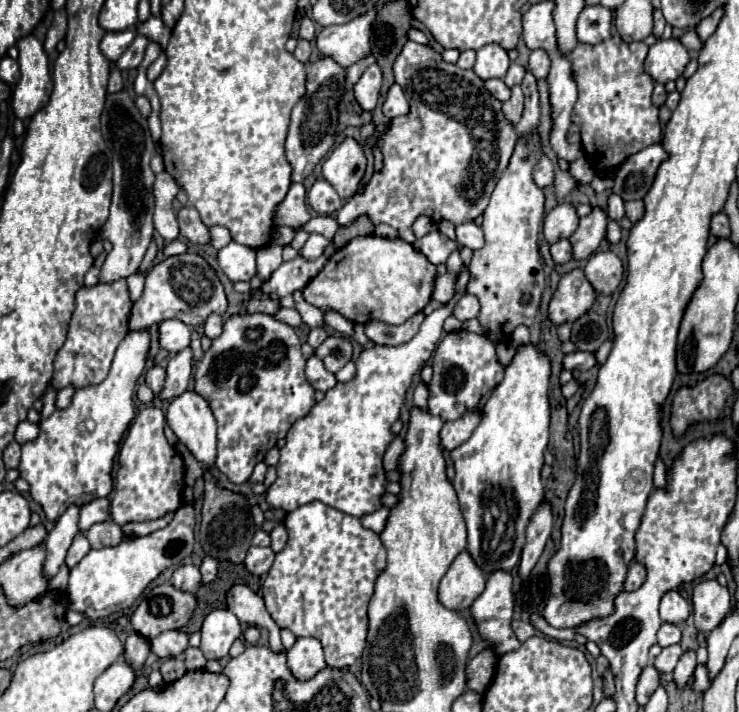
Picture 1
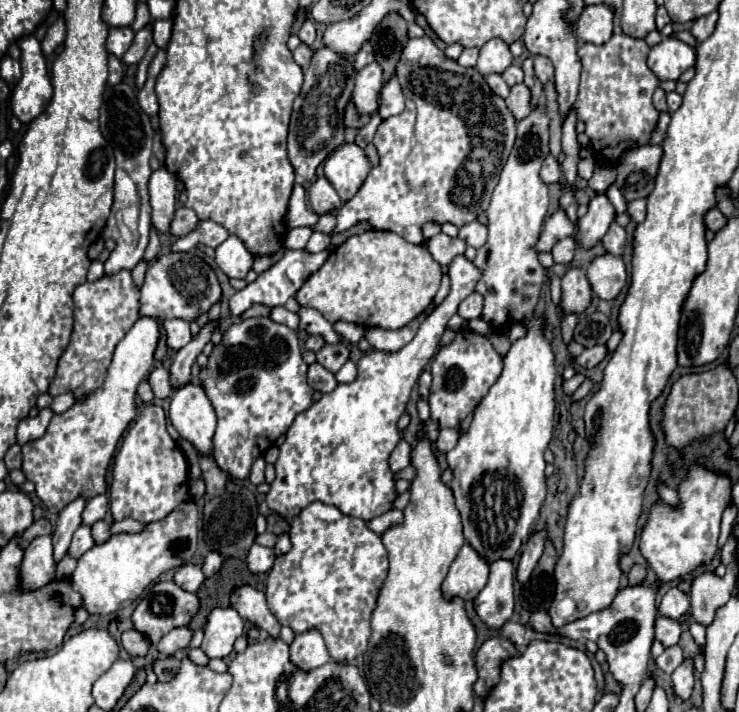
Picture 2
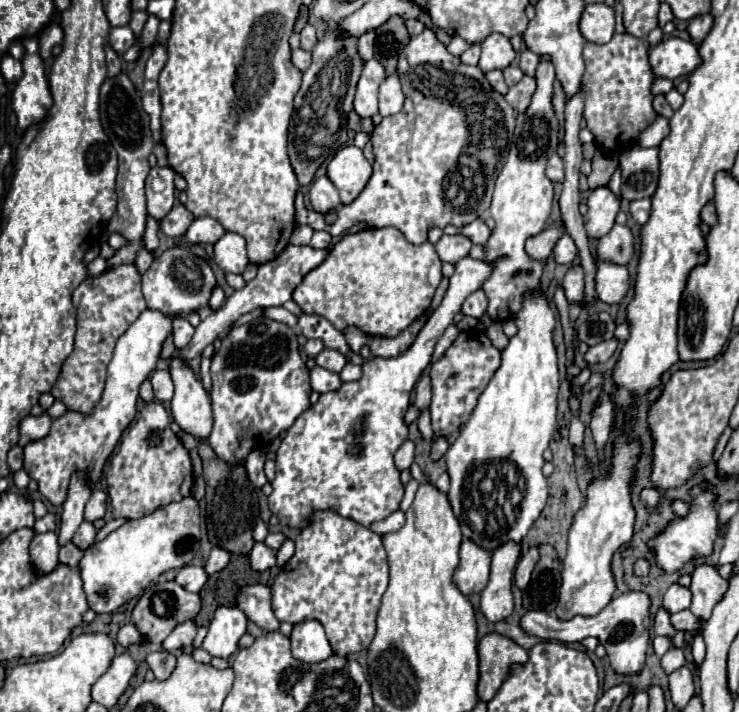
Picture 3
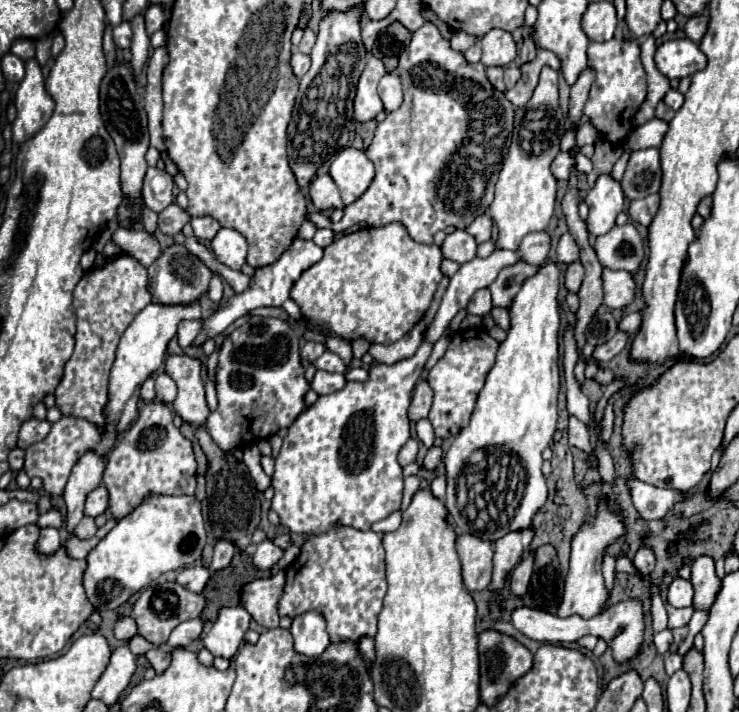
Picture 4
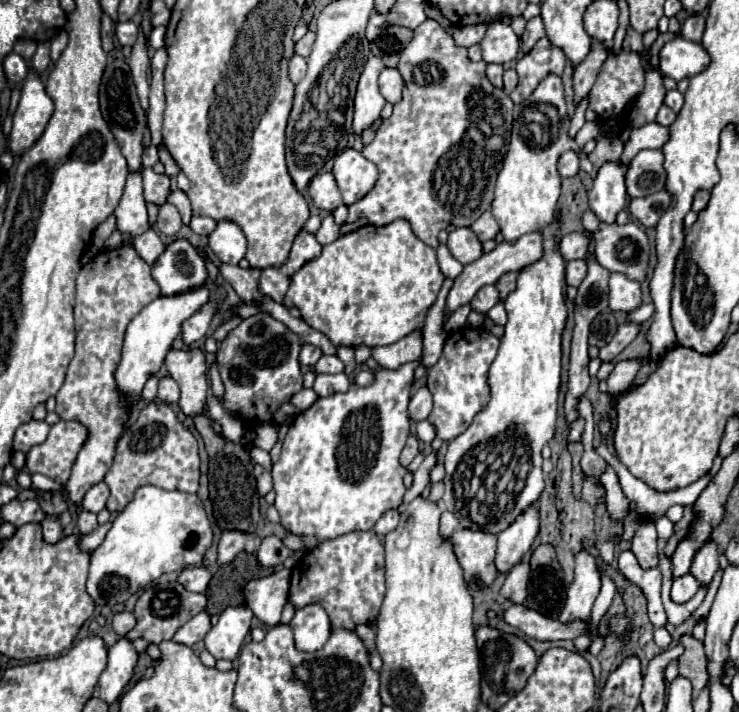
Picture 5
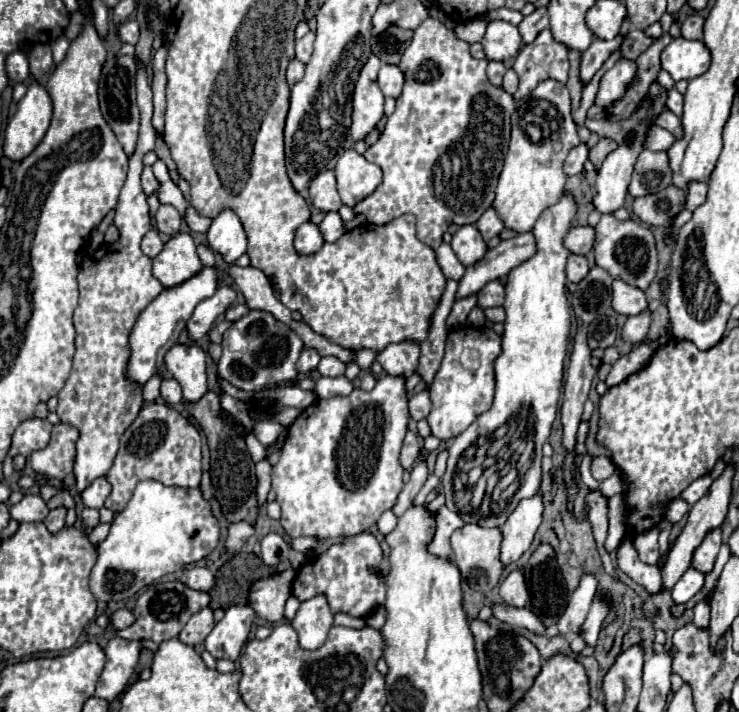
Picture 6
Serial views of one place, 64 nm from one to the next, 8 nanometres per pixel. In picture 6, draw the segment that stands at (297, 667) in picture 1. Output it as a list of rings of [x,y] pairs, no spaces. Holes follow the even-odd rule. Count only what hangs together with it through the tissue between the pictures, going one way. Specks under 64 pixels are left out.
[[[314,596],[300,604],[294,620],[290,622],[298,634],[298,642],[304,650],[316,650],[324,644],[328,628],[334,624],[334,616],[324,596]]]

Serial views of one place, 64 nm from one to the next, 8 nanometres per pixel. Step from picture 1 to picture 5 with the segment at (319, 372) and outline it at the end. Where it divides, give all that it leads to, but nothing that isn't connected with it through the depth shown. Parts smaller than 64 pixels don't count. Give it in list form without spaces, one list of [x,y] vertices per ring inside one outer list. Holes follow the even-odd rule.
[[[316,374],[314,392],[318,396],[330,396],[334,392],[346,392],[350,388],[350,378],[346,374]]]

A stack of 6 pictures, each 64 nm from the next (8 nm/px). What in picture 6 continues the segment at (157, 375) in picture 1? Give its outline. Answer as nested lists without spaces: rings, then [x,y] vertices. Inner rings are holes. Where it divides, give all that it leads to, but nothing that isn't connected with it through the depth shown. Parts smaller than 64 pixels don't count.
[[[162,380],[162,386],[160,386],[160,396],[164,398],[164,402],[168,404],[180,404],[182,402],[182,388],[176,380]]]

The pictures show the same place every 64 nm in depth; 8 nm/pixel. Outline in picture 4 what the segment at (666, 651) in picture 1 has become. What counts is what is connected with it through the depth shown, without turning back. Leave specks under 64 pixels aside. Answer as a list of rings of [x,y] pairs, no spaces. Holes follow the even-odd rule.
[[[668,652],[664,656],[664,668],[666,668],[666,674],[674,674],[676,670],[682,668],[682,656],[678,652]]]

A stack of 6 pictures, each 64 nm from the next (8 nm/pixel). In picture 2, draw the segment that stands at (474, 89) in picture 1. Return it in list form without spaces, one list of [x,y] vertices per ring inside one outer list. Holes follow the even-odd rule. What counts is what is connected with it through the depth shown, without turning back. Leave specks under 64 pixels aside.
[[[428,36],[408,40],[396,66],[396,78],[406,96],[406,110],[382,120],[378,126],[374,146],[378,148],[380,164],[370,170],[354,198],[344,202],[338,210],[334,232],[344,232],[366,220],[374,230],[390,230],[412,244],[422,244],[424,238],[420,228],[424,222],[450,222],[460,228],[474,222],[488,208],[504,160],[508,160],[516,140],[516,120],[508,112],[506,102],[488,88],[484,76],[476,68],[462,68],[458,62],[446,58]]]

